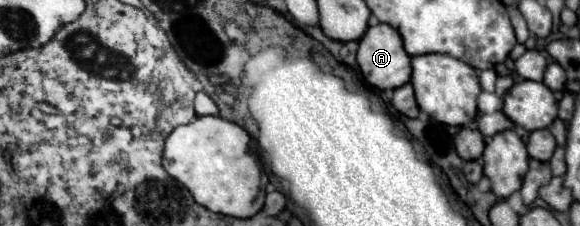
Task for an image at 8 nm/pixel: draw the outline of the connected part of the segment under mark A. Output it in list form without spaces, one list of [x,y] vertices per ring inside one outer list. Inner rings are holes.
[[[377,23],[363,33],[357,49],[357,65],[365,81],[377,89],[397,89],[411,79],[411,57],[403,49],[401,35],[387,23]]]

